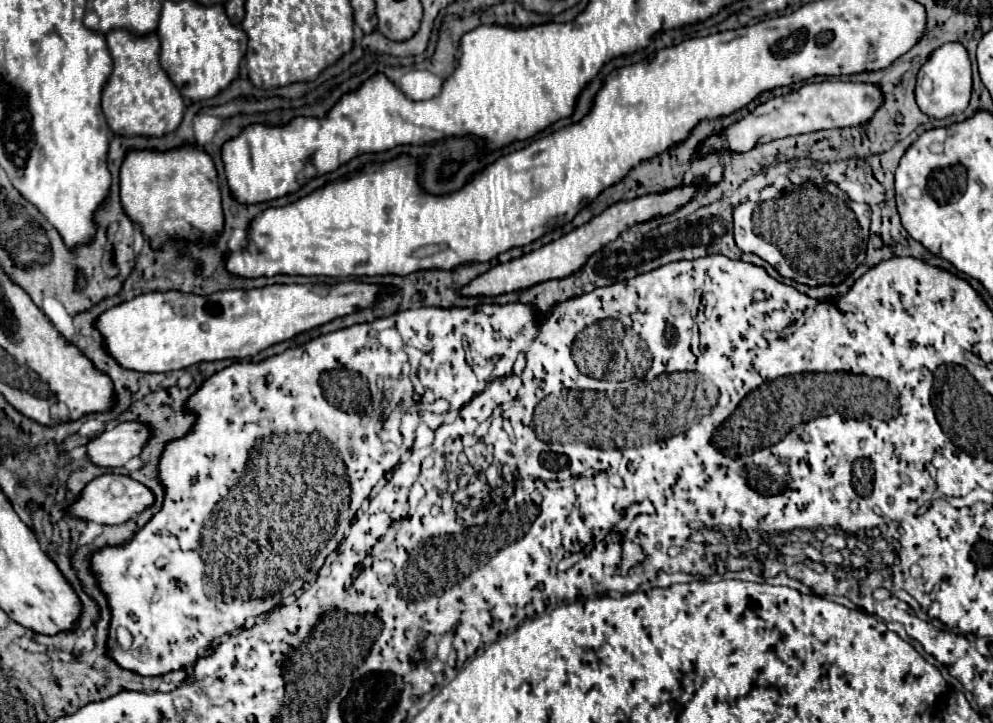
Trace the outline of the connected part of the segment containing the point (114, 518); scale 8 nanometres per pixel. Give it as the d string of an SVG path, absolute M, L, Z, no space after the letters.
M101 475L83 487L75 503L65 507L65 513L69 517L77 517L81 521L93 521L99 525L119 525L119 523L125 523L131 515L147 509L153 501L155 501L153 493L141 483L123 475Z

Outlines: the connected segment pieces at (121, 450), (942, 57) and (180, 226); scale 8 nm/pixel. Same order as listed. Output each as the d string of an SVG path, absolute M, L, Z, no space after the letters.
M119 423L87 443L87 457L99 467L123 467L139 455L147 437L149 431L143 423Z
M947 43L935 49L917 73L915 99L919 109L929 117L949 117L955 111L963 111L971 99L971 61L967 49L961 43Z
M183 143L169 151L129 151L121 163L121 203L155 249L169 237L213 237L223 229L221 193L211 157L197 145Z

